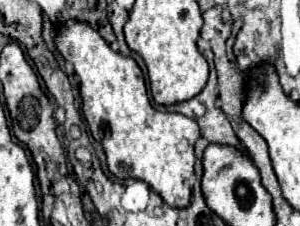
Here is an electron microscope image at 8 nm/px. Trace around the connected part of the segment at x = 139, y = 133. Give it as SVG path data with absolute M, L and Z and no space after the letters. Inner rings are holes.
M67 19L59 23L53 35L53 43L57 53L73 63L77 77L81 79L81 101L83 101L83 115L87 119L87 125L91 129L91 135L95 141L99 141L107 155L107 167L117 179L141 179L145 181L155 193L163 197L163 201L173 209L183 209L191 203L191 179L193 179L193 165L195 165L195 153L193 145L199 137L199 125L195 119L189 119L181 113L169 113L169 111L157 111L149 105L149 97L145 91L145 79L139 69L139 65L117 51L113 51L105 39L85 21L79 19Z

